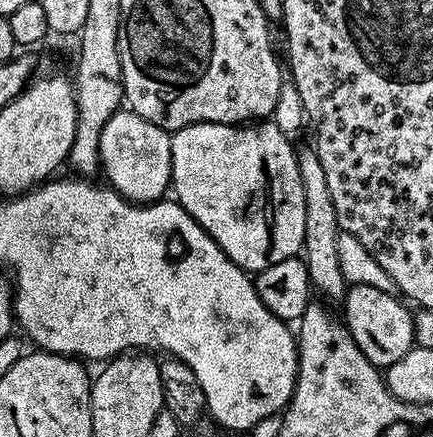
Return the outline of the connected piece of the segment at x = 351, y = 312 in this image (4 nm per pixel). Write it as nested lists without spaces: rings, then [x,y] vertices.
[[[351,284],[344,294],[342,322],[354,337],[358,349],[362,349],[364,356],[375,367],[386,369],[394,365],[394,361],[406,357],[414,345],[414,315],[403,305],[405,306],[396,295],[374,289],[370,285]]]

